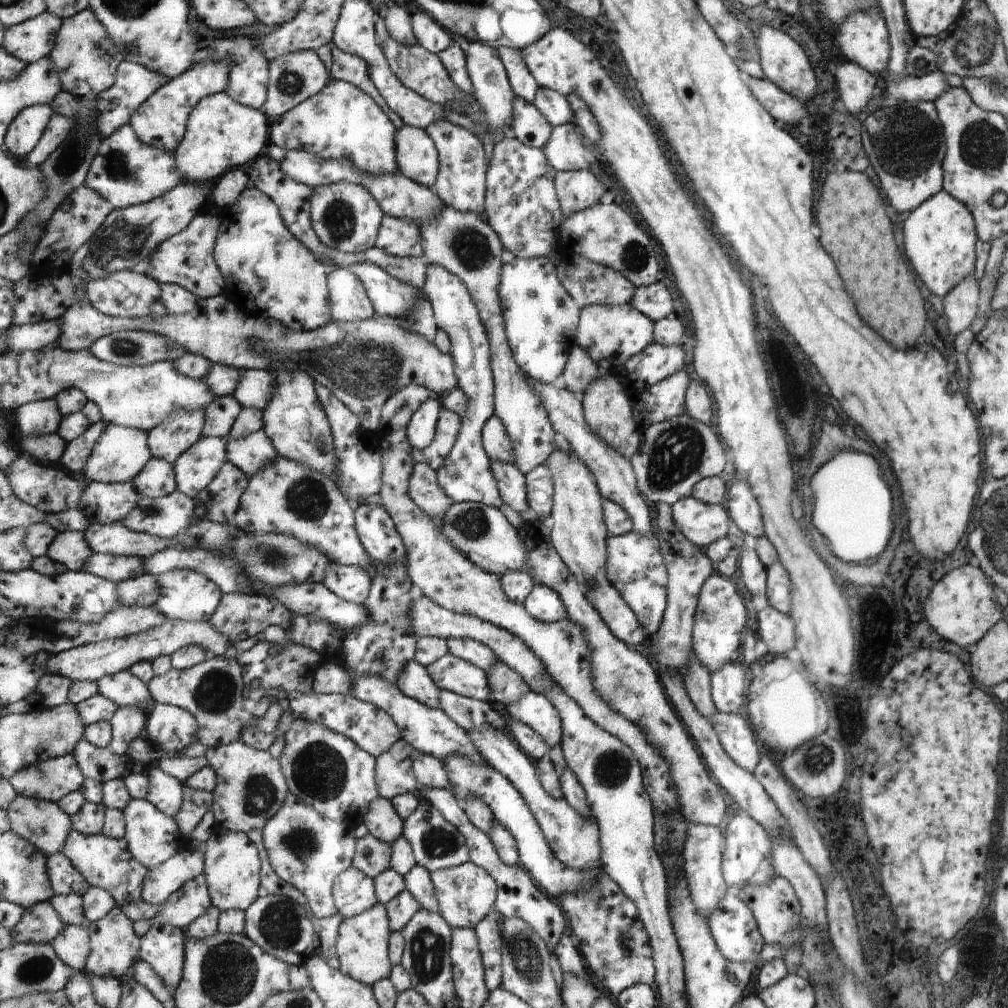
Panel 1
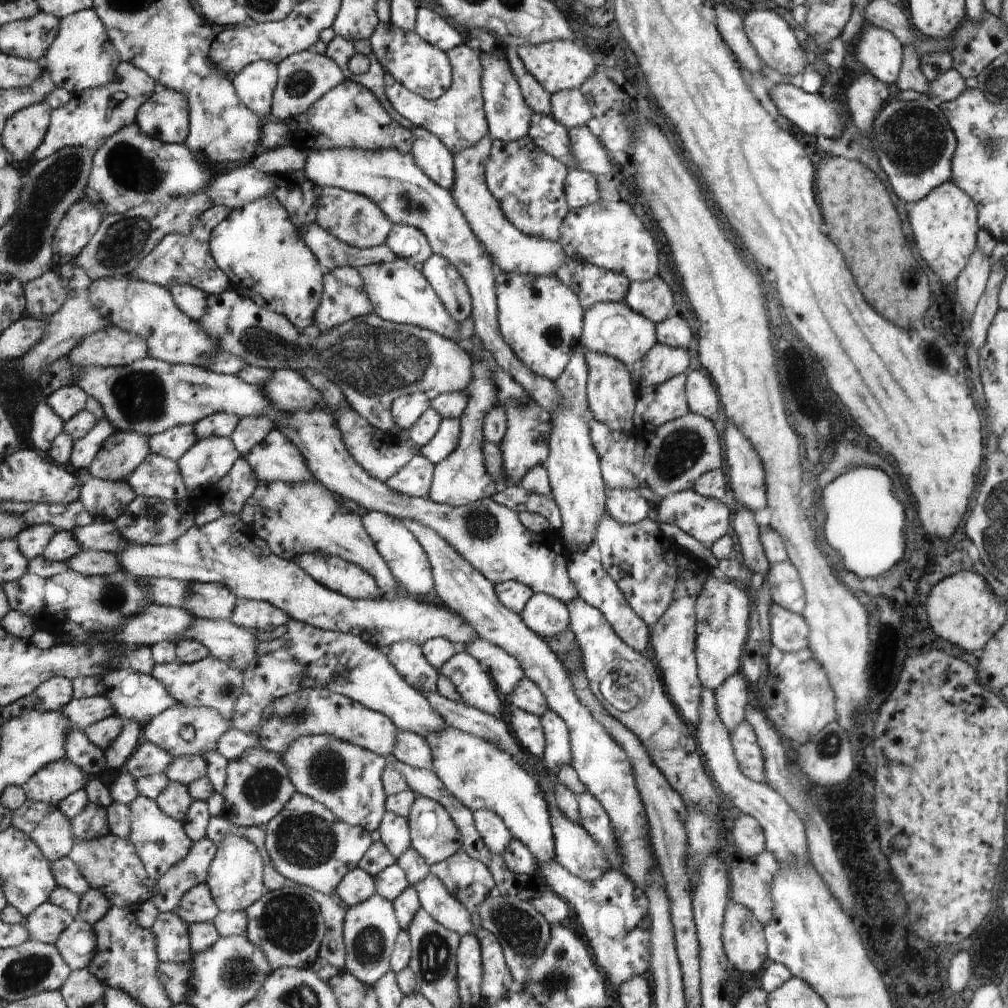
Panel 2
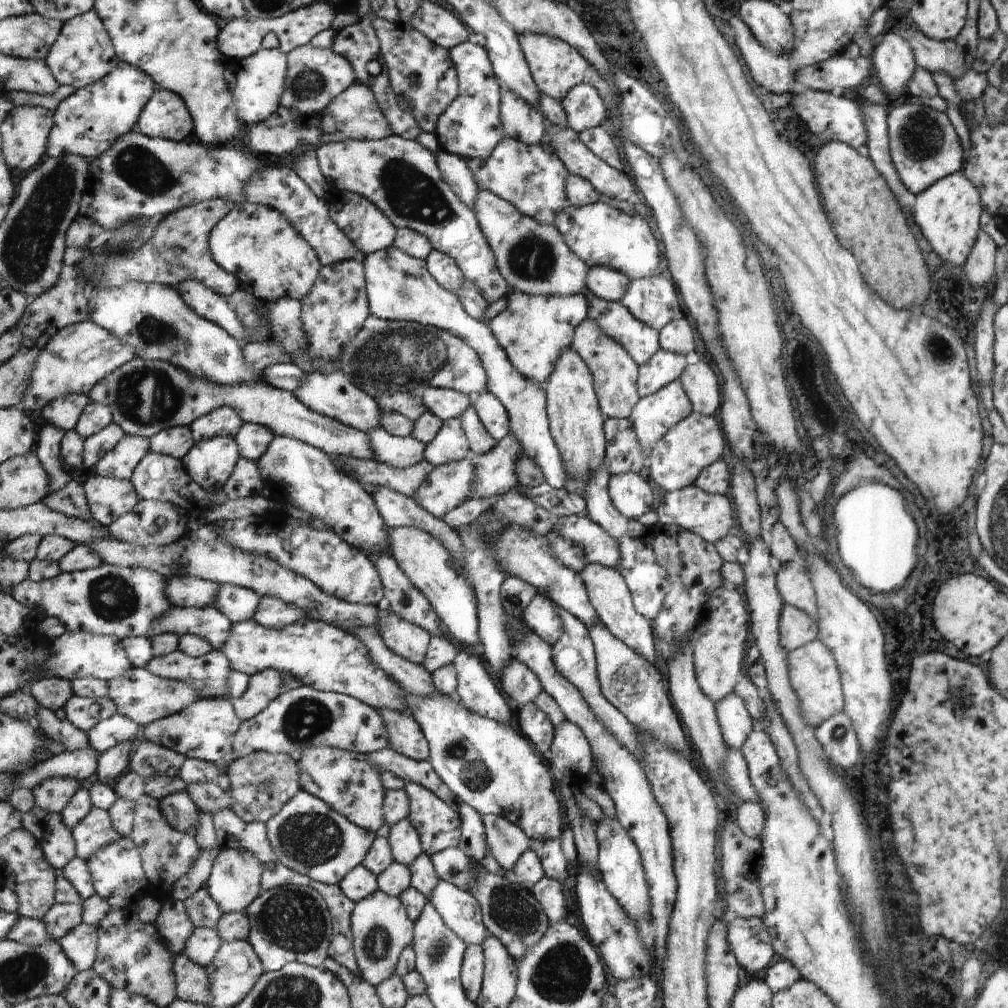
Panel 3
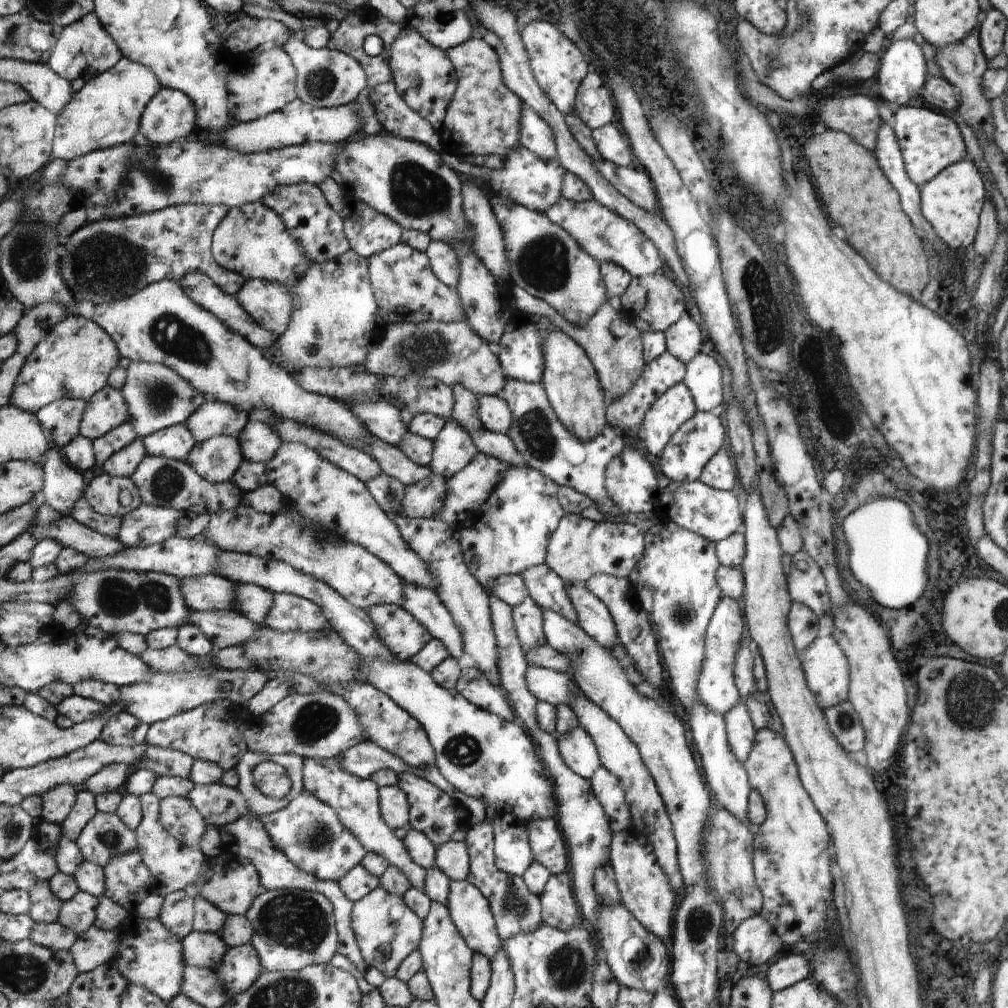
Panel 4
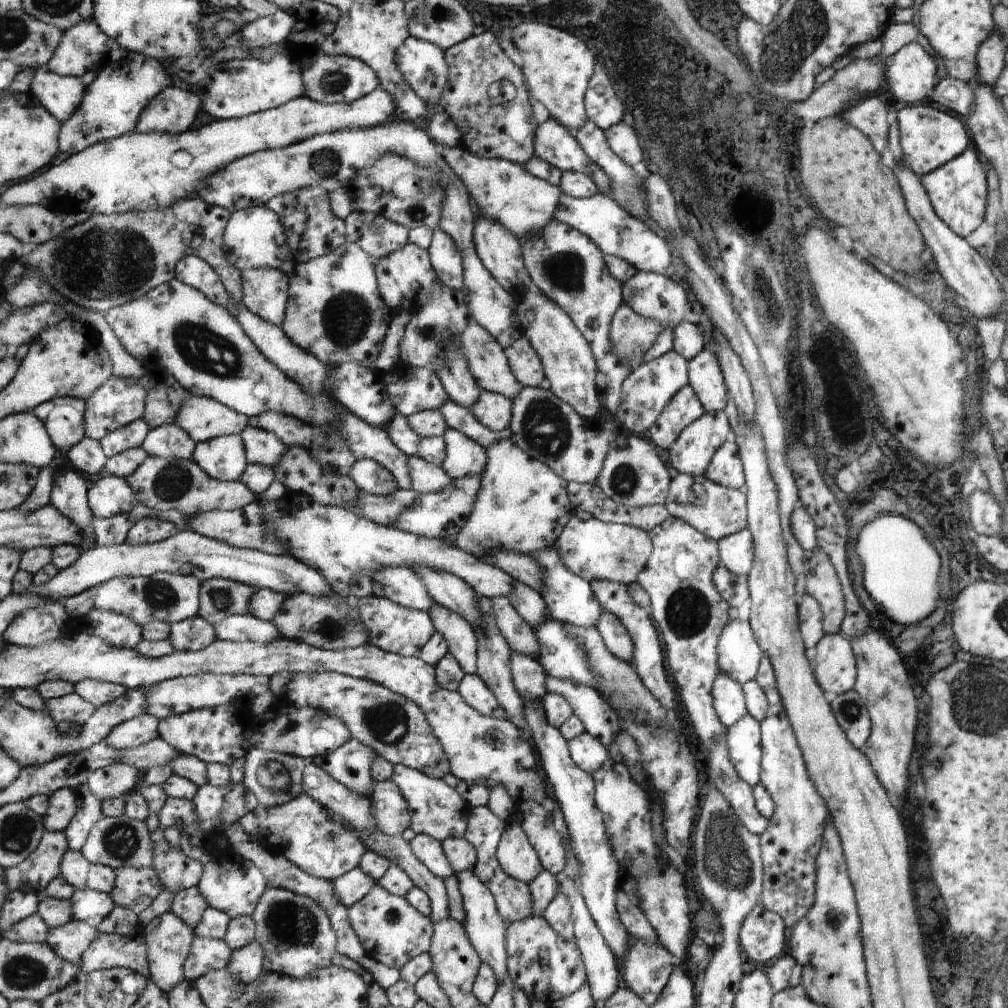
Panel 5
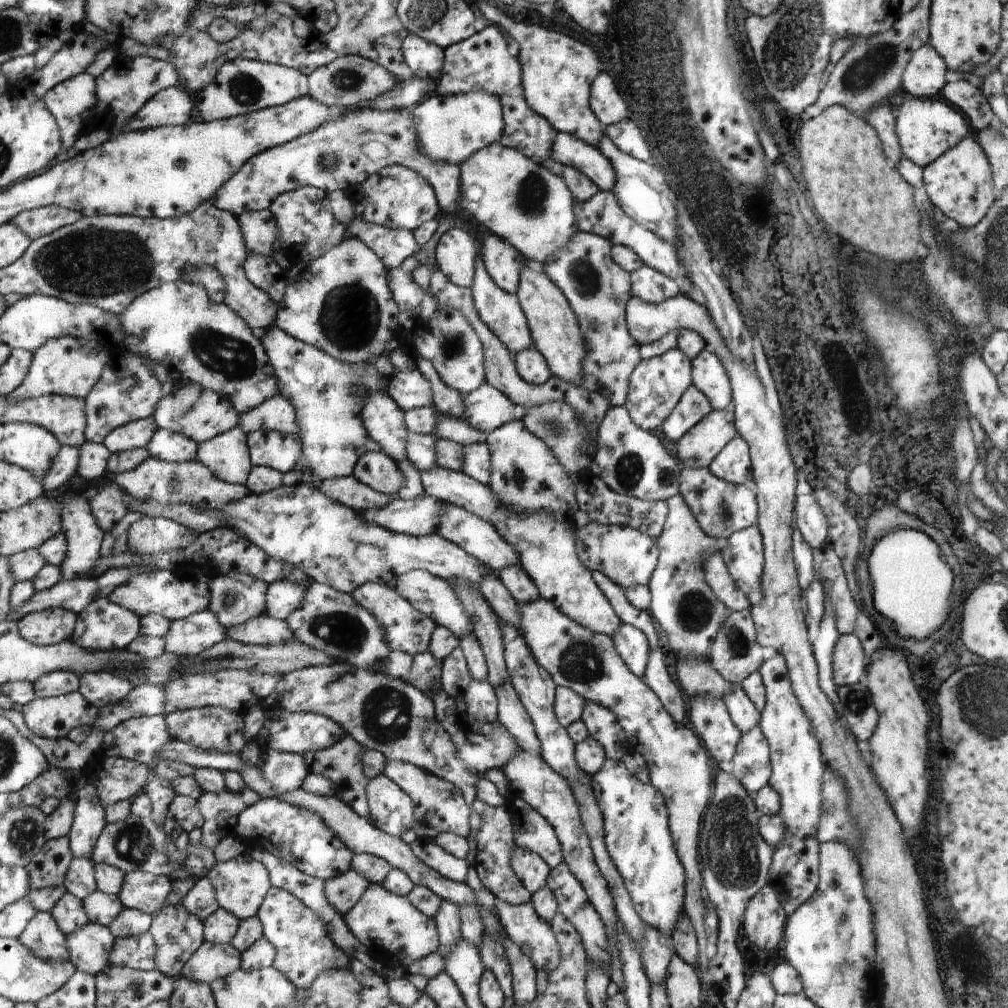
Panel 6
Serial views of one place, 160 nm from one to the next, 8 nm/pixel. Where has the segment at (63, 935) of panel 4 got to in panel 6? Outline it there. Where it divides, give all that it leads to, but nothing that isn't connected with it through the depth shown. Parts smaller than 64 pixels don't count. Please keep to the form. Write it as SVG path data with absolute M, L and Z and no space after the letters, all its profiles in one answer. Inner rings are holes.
M86 923L65 935L65 944L69 961L77 970L96 976L110 964L116 937L108 927Z

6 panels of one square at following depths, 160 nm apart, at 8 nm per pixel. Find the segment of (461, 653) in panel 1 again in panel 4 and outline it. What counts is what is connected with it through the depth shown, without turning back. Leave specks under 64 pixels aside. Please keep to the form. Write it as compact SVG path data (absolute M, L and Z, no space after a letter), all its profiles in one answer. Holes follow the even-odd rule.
M528 665L525 670L526 684L529 691L536 696L538 701L557 705L568 703L580 692L573 678L566 673Z

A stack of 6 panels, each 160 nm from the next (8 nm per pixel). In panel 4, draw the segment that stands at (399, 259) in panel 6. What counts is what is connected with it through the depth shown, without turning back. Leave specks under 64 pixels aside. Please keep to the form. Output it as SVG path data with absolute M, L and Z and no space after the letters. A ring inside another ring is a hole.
M359 199L347 207L343 217L351 249L361 257L368 259L401 242L404 232L401 225Z

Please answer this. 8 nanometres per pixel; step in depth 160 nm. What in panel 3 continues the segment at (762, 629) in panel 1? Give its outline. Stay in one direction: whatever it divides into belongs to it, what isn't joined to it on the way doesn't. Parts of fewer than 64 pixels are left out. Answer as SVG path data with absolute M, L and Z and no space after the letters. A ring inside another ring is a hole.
M792 605L782 608L780 618L781 644L787 651L796 650L803 644L818 638L817 621L807 612Z

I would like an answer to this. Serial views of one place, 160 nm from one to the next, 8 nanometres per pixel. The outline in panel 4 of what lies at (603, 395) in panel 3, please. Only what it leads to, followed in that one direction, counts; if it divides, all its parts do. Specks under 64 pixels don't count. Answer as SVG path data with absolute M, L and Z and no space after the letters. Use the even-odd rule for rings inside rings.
M509 285L512 297L506 302L509 310L517 310L519 314L536 315L550 319L557 329L564 331L572 337L588 354L593 361L600 376L601 388L608 393L612 401L622 398L641 378L645 370L644 344L642 344L642 332L634 324L634 320L627 318L622 311L617 311L606 302L593 318L585 326L573 326L557 310L554 310L547 302L533 297L520 286Z

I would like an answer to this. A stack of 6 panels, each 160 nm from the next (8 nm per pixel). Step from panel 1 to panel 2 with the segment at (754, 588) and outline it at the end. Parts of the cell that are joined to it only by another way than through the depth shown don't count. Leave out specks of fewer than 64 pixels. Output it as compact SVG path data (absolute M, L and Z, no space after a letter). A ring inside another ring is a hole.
M739 506L734 513L733 527L740 542L742 562L747 565L752 574L766 577L770 564L760 540L760 527L756 524L753 514Z

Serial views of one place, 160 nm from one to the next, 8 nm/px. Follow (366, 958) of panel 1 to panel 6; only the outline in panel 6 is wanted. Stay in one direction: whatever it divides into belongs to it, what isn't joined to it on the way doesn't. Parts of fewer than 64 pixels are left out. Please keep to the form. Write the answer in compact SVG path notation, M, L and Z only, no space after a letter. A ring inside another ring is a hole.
M369 883L360 900L344 915L346 924L370 951L386 952L388 960L409 965L440 951L440 933L434 917L426 916L408 896L390 892L384 884Z

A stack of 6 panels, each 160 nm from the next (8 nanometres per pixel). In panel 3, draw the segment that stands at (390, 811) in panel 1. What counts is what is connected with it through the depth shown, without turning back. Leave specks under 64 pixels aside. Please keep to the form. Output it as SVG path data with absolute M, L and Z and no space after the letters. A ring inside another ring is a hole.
M407 818L389 827L390 833L387 839L392 846L393 858L400 864L410 866L423 852L417 830Z

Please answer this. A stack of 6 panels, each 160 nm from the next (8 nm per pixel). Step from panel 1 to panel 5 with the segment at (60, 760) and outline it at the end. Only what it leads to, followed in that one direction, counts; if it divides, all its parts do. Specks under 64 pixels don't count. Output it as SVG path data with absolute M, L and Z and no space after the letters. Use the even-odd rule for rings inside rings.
M60 789L49 796L46 811L46 830L52 832L64 831L72 820L77 809L74 789Z

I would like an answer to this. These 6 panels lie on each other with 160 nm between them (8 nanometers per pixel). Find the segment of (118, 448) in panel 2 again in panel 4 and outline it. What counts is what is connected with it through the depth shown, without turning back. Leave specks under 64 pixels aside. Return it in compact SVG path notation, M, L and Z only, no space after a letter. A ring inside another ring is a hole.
M136 438L109 456L101 467L110 476L131 477L146 455L144 440Z

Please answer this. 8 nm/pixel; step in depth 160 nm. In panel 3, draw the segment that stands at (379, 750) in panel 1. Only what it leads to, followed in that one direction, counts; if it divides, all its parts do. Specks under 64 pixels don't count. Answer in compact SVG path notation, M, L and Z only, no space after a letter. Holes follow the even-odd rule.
M303 685L284 691L272 702L269 702L260 713L250 720L242 722L236 731L232 748L236 759L253 752L266 751L272 754L284 753L296 761L301 752L310 745L329 746L368 755L389 747L389 732L380 712L370 705L342 693L319 691Z

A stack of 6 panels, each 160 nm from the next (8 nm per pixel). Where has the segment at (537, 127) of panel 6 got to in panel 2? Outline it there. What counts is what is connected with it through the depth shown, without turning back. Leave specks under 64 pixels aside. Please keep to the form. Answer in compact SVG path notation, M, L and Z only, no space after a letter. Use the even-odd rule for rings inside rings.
M466 44L458 45L446 54L453 69L452 86L435 101L427 101L424 97L418 96L386 72L384 82L385 92L394 110L400 116L406 117L414 127L429 129L442 141L442 144L447 145L455 153L480 142L486 130L489 130L482 88L484 66L481 64L481 56L474 54Z

